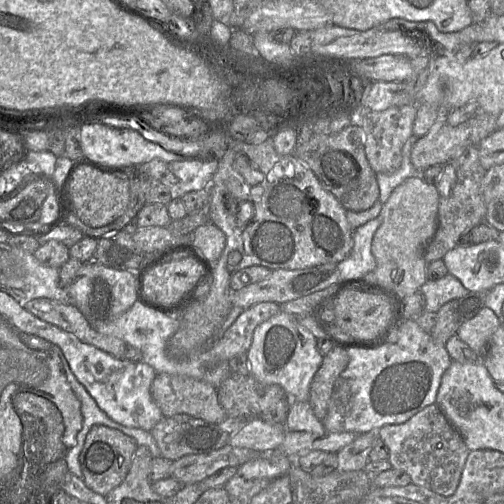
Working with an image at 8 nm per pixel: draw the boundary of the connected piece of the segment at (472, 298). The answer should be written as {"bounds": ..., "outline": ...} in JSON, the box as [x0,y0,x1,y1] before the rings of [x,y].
{"bounds":[430,291,488,345],"outline":[[[488,291],[470,292],[464,297],[451,300],[444,304],[436,313],[436,324],[430,332],[435,342],[445,345],[452,336],[456,335],[459,327],[472,319],[485,307]]]}

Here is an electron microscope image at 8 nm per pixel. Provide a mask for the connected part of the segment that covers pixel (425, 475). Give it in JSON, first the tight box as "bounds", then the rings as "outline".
{"bounds":[376,404,470,496],"outline":[[[436,404],[426,406],[404,423],[379,428],[376,435],[388,448],[392,468],[406,472],[413,484],[442,496],[455,493],[470,450]]]}

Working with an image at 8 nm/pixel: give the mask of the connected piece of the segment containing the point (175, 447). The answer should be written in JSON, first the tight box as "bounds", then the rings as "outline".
{"bounds":[150,416,230,460],"outline":[[[189,416],[162,418],[150,431],[161,457],[178,460],[186,455],[203,454],[229,444],[230,435],[217,424]]]}

